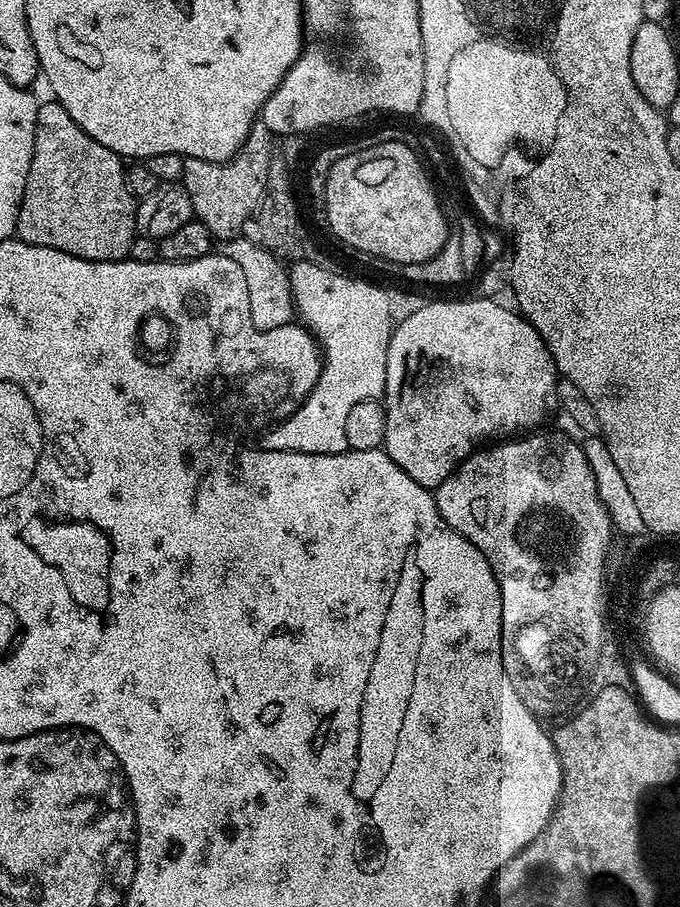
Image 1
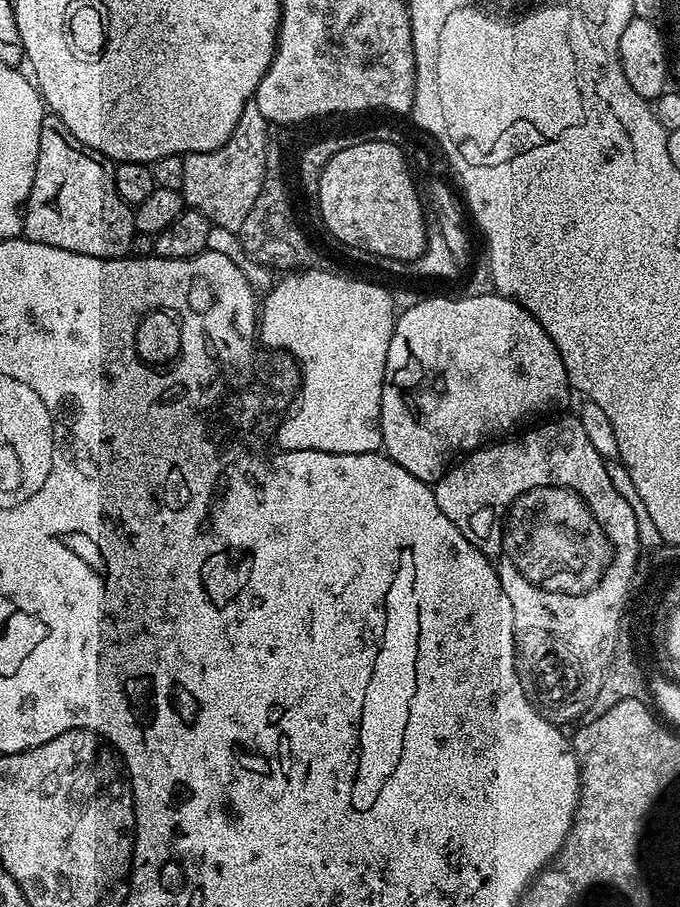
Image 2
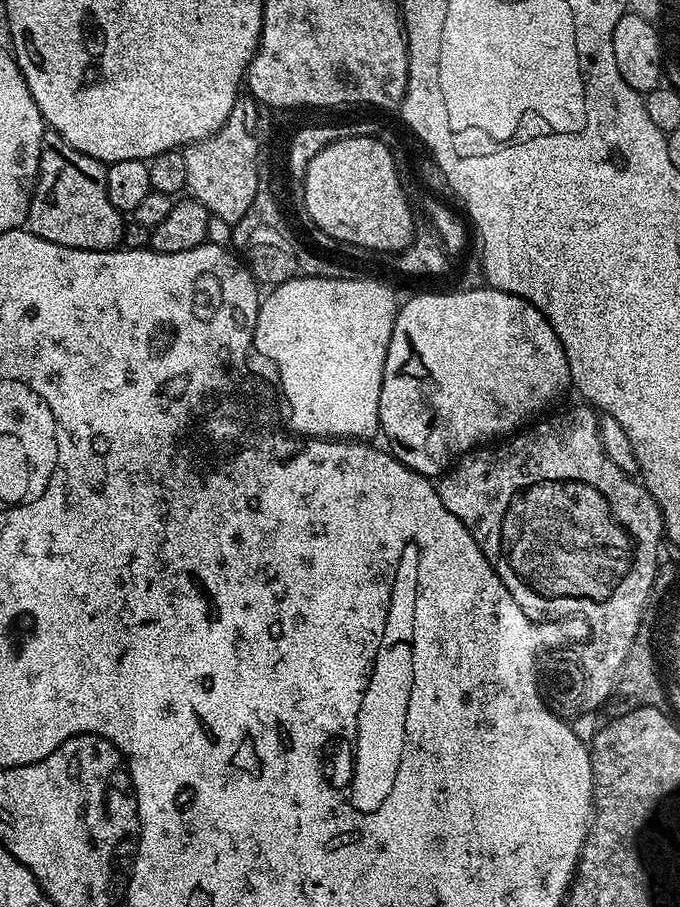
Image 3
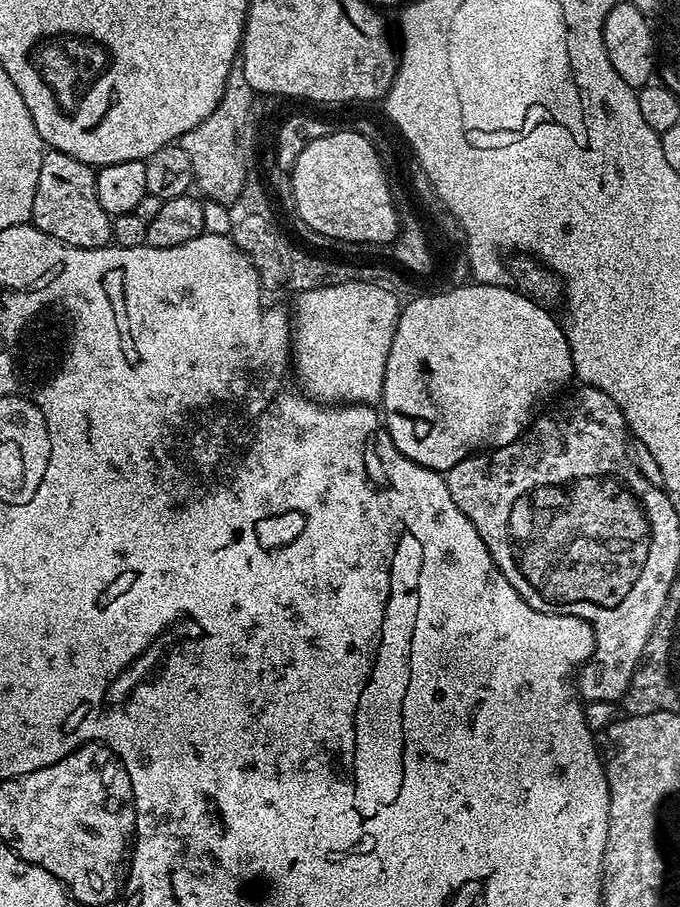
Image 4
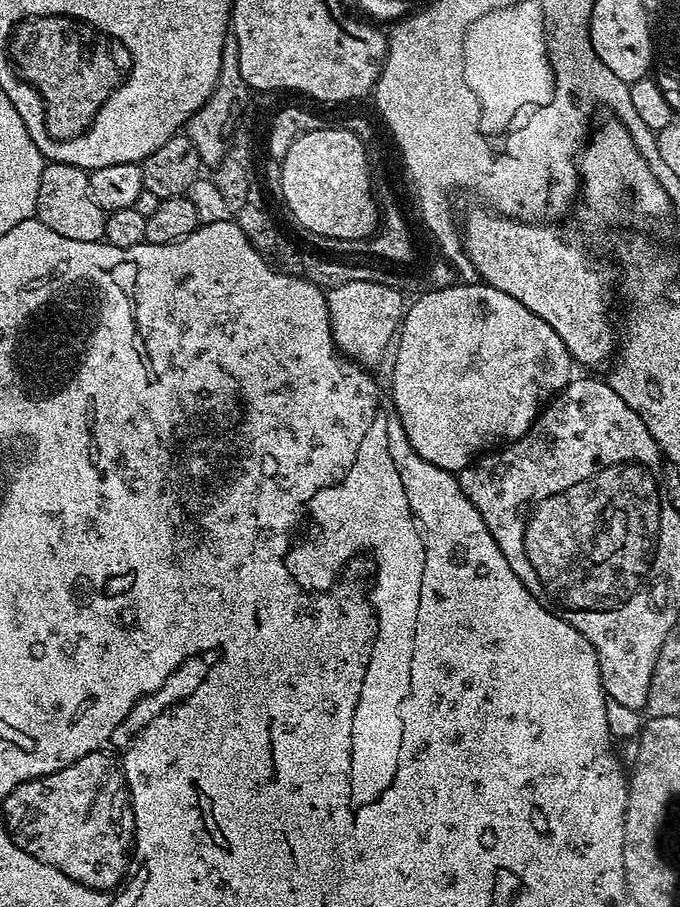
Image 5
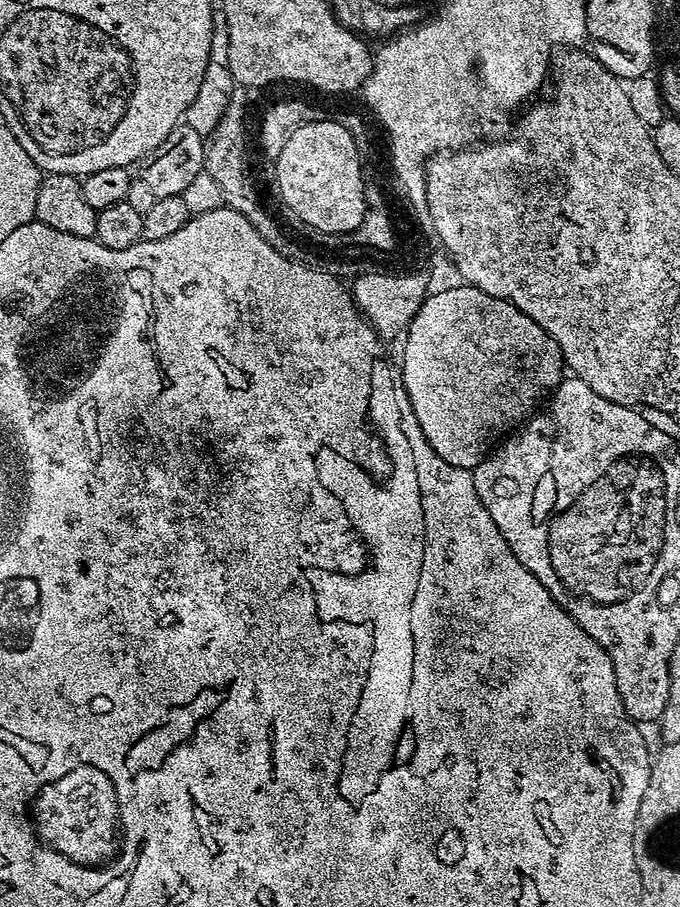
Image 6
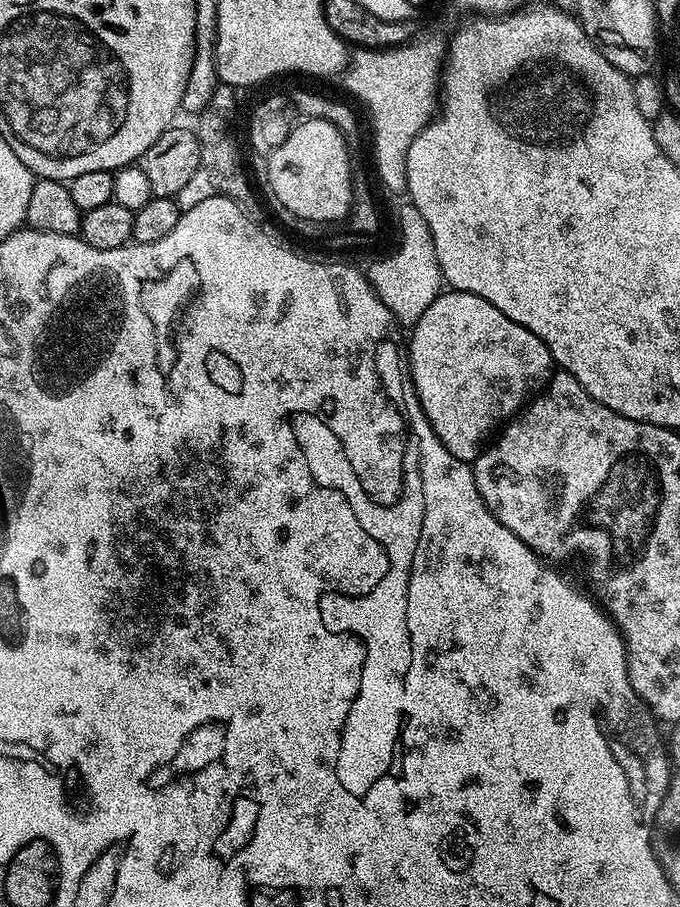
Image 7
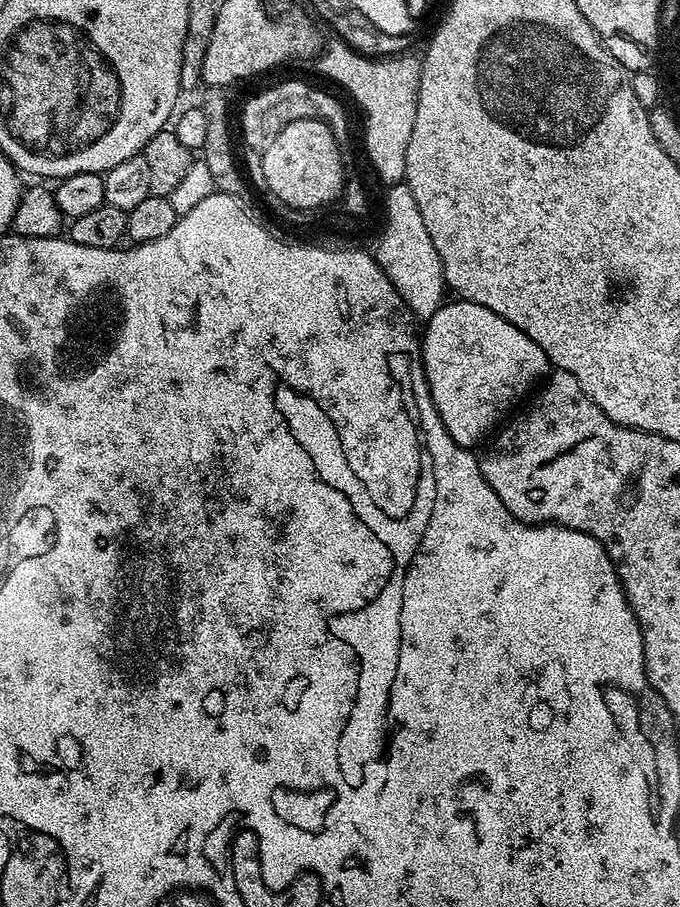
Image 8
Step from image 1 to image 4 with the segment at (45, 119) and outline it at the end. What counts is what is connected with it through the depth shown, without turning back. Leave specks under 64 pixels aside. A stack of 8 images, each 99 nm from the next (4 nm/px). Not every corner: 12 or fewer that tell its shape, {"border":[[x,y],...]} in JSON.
{"border":[[45,151],[32,227],[102,248],[112,217],[93,165]]}

